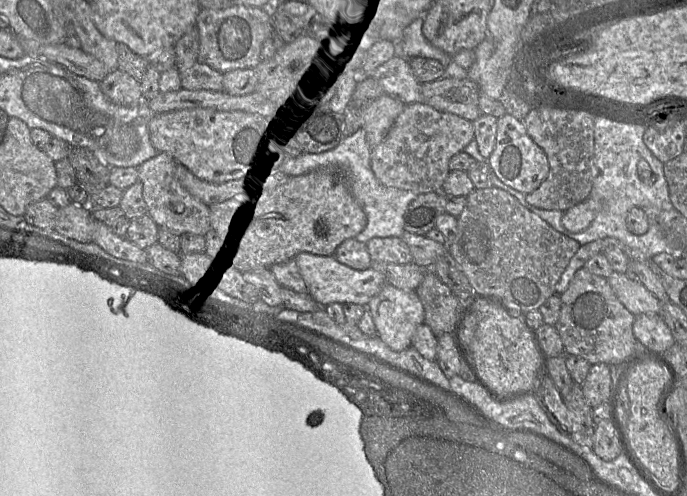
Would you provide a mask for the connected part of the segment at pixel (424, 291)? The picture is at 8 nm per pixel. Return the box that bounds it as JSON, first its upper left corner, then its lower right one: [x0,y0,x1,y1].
[415,270,461,337]

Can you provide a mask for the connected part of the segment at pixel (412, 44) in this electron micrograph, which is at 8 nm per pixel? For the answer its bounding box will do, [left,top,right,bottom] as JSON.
[394,15,467,78]

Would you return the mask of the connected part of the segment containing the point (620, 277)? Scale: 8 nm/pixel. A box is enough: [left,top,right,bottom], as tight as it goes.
[607,271,661,315]

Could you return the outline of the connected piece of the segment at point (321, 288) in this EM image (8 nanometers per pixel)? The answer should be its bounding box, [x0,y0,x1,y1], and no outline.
[295,252,386,307]

